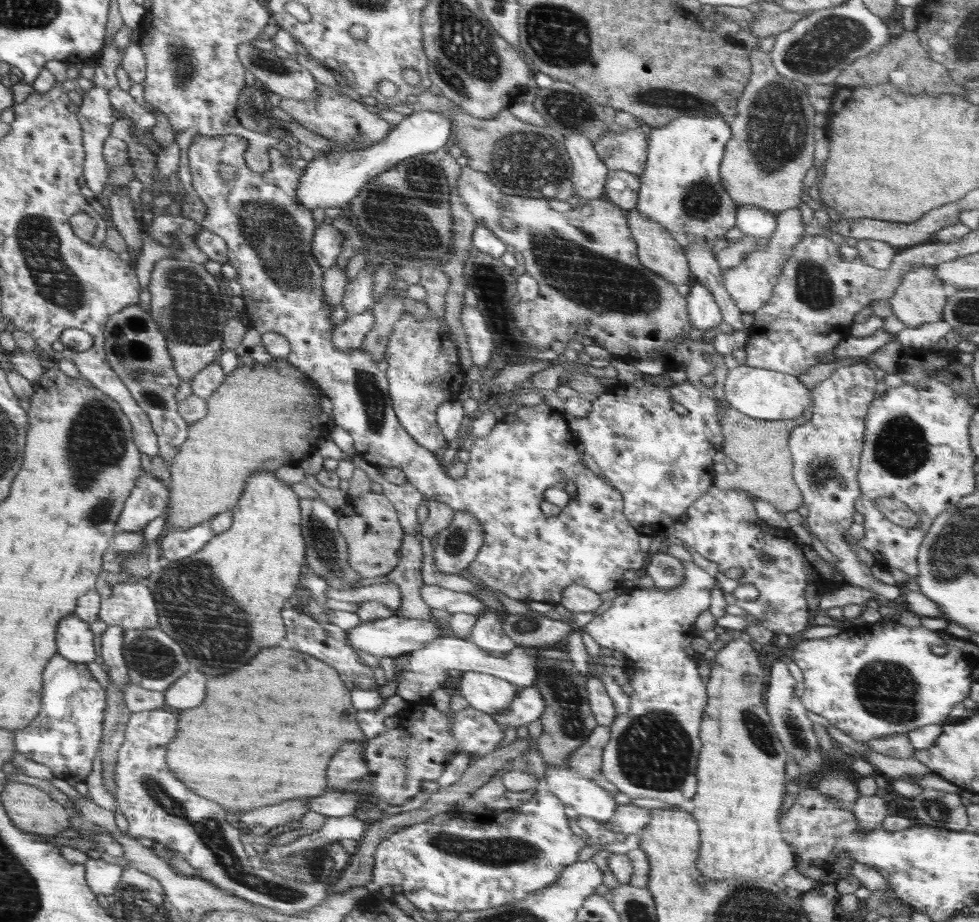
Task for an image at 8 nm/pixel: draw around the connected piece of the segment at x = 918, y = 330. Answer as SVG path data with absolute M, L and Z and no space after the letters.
M944 320L905 327L897 334L897 341L906 349L928 349L954 329Z

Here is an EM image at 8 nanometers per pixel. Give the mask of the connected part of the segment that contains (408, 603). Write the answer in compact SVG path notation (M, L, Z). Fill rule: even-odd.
M404 534L400 562L392 572L384 576L386 582L396 582L400 588L401 605L396 615L404 618L434 619L441 628L441 636L454 635L448 621L435 618L431 615L431 607L422 598L421 588L424 582L421 577L422 559L425 558L423 546L418 536Z

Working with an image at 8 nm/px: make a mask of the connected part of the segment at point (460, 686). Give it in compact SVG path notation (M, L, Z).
M463 671L456 681L456 693L465 697L470 707L490 714L506 710L516 698L510 681L474 671Z

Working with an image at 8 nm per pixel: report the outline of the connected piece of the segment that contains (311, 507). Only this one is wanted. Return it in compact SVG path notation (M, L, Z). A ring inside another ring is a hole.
M302 498L300 505L301 532L308 545L306 562L308 562L310 571L314 571L318 576L323 576L322 578L326 580L326 590L329 587L339 591L350 590L370 583L351 569L350 549L343 534L338 532L340 518L334 514L334 510L330 506L326 506L320 498Z

